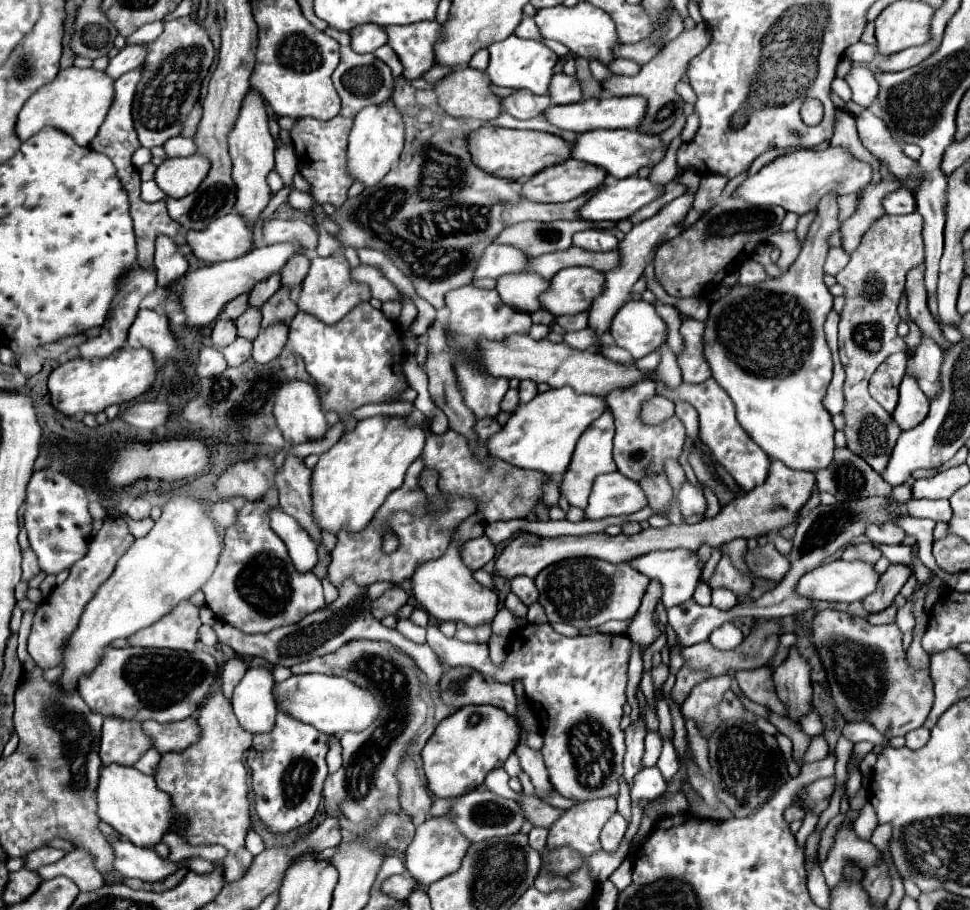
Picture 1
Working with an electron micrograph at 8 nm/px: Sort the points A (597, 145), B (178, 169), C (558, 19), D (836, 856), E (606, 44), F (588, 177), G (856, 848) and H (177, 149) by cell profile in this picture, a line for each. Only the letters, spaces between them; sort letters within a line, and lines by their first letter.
A
B
C E
D G
F
H

